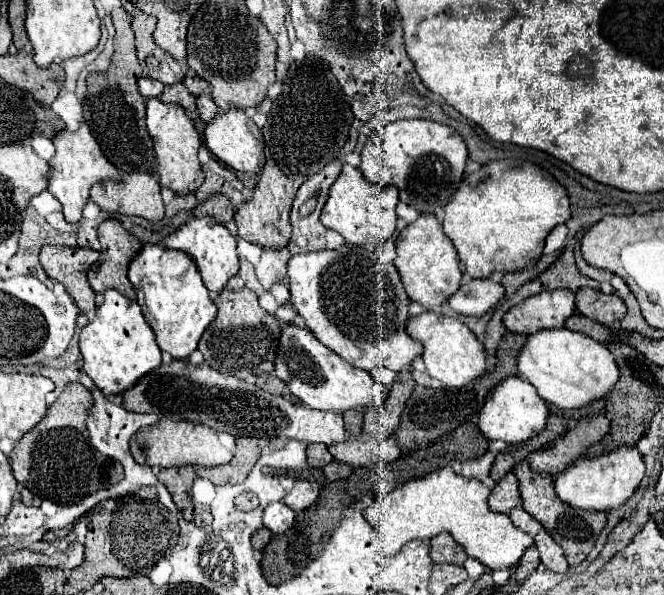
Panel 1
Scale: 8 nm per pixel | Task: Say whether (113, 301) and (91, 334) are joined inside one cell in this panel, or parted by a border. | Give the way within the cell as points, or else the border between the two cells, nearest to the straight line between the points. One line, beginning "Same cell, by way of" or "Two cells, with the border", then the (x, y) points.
Same cell, by way of (109, 309), (96, 339)

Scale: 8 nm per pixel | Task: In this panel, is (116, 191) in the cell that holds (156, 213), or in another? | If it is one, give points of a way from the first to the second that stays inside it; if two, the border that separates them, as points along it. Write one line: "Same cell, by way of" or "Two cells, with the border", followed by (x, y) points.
Same cell, by way of (138, 198)

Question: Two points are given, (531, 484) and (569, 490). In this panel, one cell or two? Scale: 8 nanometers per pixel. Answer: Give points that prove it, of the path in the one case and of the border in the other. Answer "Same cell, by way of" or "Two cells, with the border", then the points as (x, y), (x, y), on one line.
Two cells, with the border (553, 478), (555, 485), (555, 494), (558, 495), (560, 501), (567, 503), (567, 506), (572, 506), (584, 511), (603, 511), (604, 513), (606, 513)

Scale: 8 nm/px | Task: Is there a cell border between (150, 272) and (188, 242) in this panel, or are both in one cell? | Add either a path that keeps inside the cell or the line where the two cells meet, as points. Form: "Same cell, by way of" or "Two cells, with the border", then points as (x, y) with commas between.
Two cells, with the border (162, 243), (167, 250), (183, 251), (183, 254), (191, 258), (191, 262), (195, 263), (204, 285), (212, 296)

